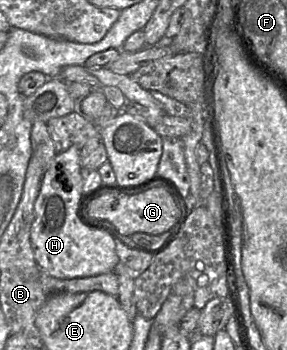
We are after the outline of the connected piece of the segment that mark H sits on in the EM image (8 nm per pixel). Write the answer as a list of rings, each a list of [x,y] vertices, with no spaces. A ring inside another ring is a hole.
[[[71,146],[65,152],[56,154],[51,165],[43,173],[39,194],[34,205],[30,241],[36,263],[49,275],[59,279],[90,277],[113,272],[120,261],[116,252],[115,239],[106,231],[88,228],[76,216],[78,200],[83,193],[80,164],[82,147]]]

